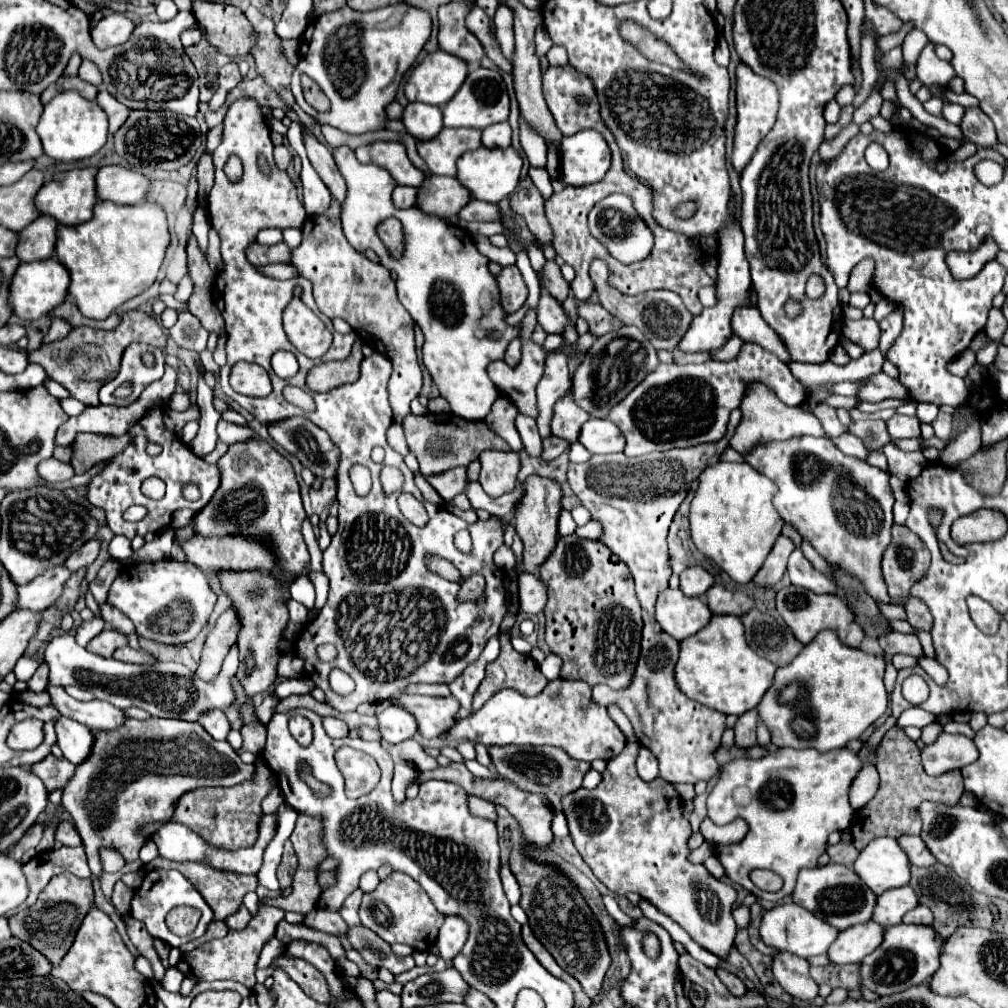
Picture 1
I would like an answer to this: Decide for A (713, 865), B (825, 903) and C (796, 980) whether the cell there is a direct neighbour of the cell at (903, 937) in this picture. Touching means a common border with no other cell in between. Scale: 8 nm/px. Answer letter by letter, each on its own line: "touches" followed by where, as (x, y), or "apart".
A: apart
B: apart
C: apart

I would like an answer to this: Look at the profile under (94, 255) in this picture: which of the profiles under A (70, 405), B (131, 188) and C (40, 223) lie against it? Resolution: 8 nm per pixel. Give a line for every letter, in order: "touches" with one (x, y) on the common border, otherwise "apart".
A: apart
B: touches (121, 204)
C: touches (55, 240)

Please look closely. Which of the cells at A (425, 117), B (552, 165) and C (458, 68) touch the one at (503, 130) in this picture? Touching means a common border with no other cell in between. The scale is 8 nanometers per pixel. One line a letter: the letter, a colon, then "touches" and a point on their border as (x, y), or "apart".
A: apart
B: apart
C: apart

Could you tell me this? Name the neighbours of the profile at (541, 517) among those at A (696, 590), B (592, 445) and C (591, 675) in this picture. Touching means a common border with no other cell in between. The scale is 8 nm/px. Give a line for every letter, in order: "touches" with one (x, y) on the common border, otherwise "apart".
A: apart
B: apart
C: touches (549, 556)

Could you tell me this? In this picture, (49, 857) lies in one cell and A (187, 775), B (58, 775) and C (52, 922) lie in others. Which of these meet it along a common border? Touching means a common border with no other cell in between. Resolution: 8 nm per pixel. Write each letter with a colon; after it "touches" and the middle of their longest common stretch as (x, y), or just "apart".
A: touches (87, 858)
B: apart
C: touches (49, 882)

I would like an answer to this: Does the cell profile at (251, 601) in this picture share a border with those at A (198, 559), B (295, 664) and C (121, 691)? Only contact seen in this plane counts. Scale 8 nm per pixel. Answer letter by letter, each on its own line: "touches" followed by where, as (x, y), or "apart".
A: touches (244, 570)
B: touches (277, 664)
C: touches (238, 658)

